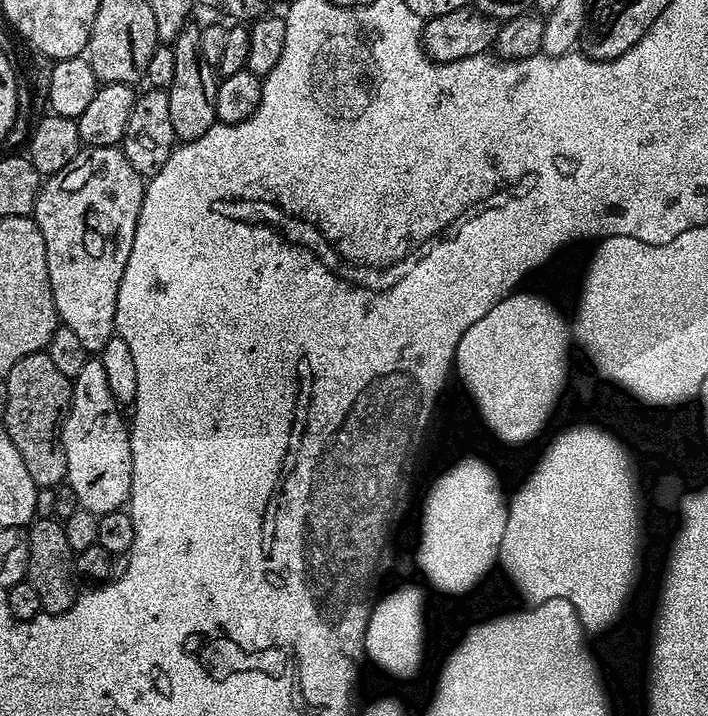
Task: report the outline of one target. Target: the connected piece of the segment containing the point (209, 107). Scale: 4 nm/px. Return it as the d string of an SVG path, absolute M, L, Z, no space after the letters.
M189 22L179 32L179 36L173 41L174 75L171 85L166 89L169 103L170 122L177 141L188 143L197 140L217 123L216 118L216 87L217 77L204 54L201 44L201 27Z

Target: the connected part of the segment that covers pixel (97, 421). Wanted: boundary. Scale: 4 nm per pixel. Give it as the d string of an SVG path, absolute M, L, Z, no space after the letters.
M89 358L86 366L72 380L72 405L63 417L60 437L66 454L66 482L74 490L81 508L101 517L123 509L132 494L132 438L129 425L116 409L116 396L108 381L108 372L100 358Z

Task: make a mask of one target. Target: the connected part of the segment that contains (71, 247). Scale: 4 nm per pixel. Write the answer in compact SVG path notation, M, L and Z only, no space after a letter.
M85 147L72 159L70 166L55 172L53 176L47 177L43 181L40 193L36 195L36 211L34 219L38 230L42 230L42 242L46 242L46 266L48 267L48 277L50 278L50 290L54 298L54 306L59 323L73 331L74 335L86 346L90 354L100 354L100 351L114 340L116 331L116 307L118 306L118 286L122 282L122 274L126 270L126 262L130 258L130 246L134 246L134 230L138 226L138 214L142 210L144 201L144 190L146 187L145 177L130 166L128 159L124 157L123 151L119 147L93 148Z

